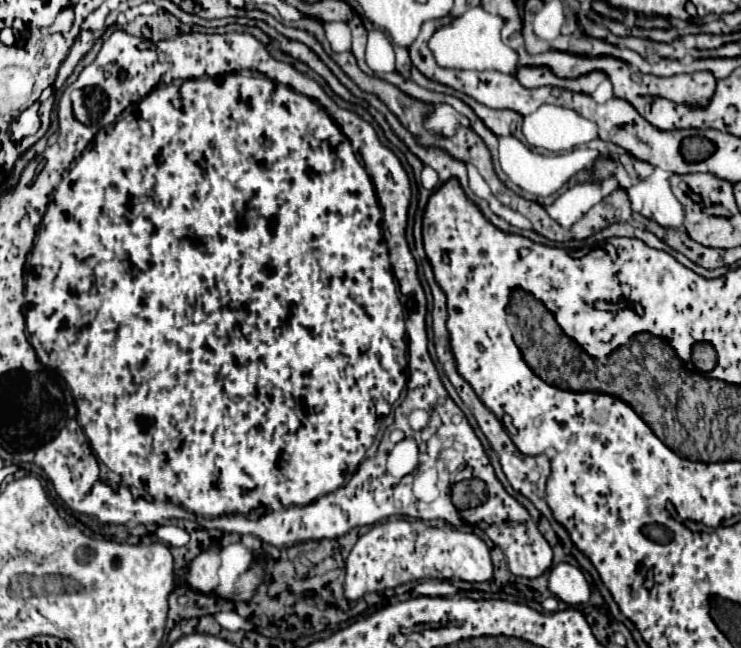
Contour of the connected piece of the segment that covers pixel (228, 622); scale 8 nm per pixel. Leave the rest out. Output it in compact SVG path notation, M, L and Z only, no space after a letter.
M215 613L213 617L215 617L215 621L217 621L221 627L225 627L225 629L229 631L251 631L254 629L254 625L251 621L241 619L237 613Z

